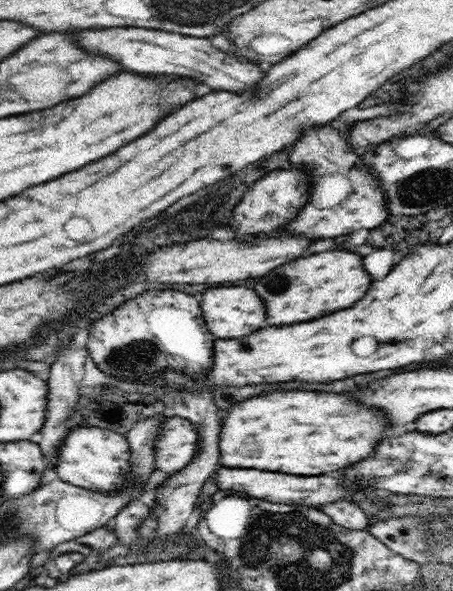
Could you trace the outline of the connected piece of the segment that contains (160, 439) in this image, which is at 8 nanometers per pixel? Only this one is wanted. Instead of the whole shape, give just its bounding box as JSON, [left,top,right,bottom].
[156,416,196,474]

